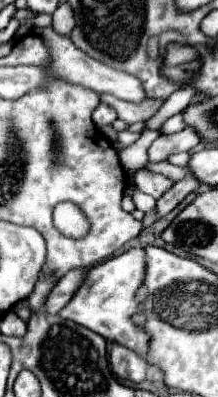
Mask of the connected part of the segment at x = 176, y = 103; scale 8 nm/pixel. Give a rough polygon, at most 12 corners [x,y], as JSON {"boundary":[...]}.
{"boundary":[[184,85],[162,103],[144,129],[160,129],[170,115],[182,113],[194,97],[194,87]]}

